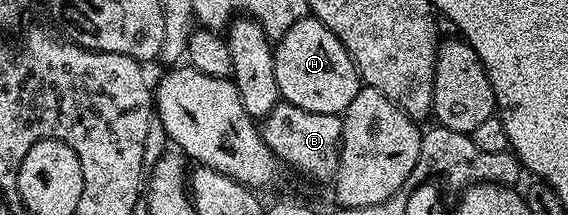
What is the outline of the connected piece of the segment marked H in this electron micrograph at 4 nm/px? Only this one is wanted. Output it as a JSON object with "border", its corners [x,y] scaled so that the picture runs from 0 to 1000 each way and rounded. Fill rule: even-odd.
{"border":[[[555,79],[518,98],[518,116],[484,186],[479,260],[495,465],[546,526],[599,535],[637,400],[623,284],[602,191]]]}

